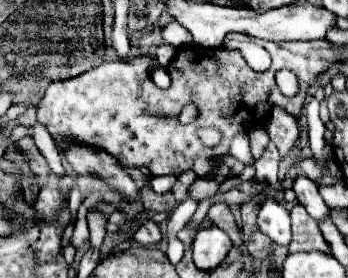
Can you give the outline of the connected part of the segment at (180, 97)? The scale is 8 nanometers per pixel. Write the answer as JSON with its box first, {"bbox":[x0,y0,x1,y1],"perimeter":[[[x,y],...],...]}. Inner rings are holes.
{"bbox":[37,40,331,176],"perimeter":[[[259,40],[257,44],[261,44],[273,60],[271,68],[265,72],[255,72],[249,68],[239,50],[227,52],[225,46],[203,50],[195,46],[193,54],[191,48],[183,48],[167,68],[171,76],[171,86],[167,90],[159,90],[153,84],[147,58],[125,64],[103,62],[87,74],[51,82],[39,102],[37,122],[41,122],[57,140],[67,136],[83,144],[105,148],[123,164],[149,168],[153,176],[179,174],[183,170],[193,170],[197,176],[207,176],[213,172],[215,158],[229,152],[231,138],[243,126],[255,126],[259,120],[265,120],[273,106],[281,106],[299,118],[305,104],[303,96],[307,94],[315,76],[323,72],[331,60],[331,52],[327,48],[313,48],[311,42],[273,44]],[[281,68],[297,74],[301,98],[287,98],[281,94],[275,82],[275,72]],[[187,102],[199,104],[201,122],[183,126],[177,120],[183,104]],[[197,128],[217,128],[221,132],[221,144],[217,148],[193,146],[193,134]]]}

